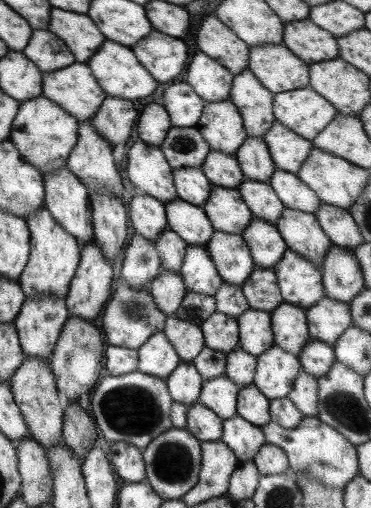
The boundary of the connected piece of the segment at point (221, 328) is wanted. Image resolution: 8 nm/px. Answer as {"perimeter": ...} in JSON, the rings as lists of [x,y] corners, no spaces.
{"perimeter":[[[215,311],[199,326],[204,346],[228,353],[238,346],[238,325],[235,318]]]}

